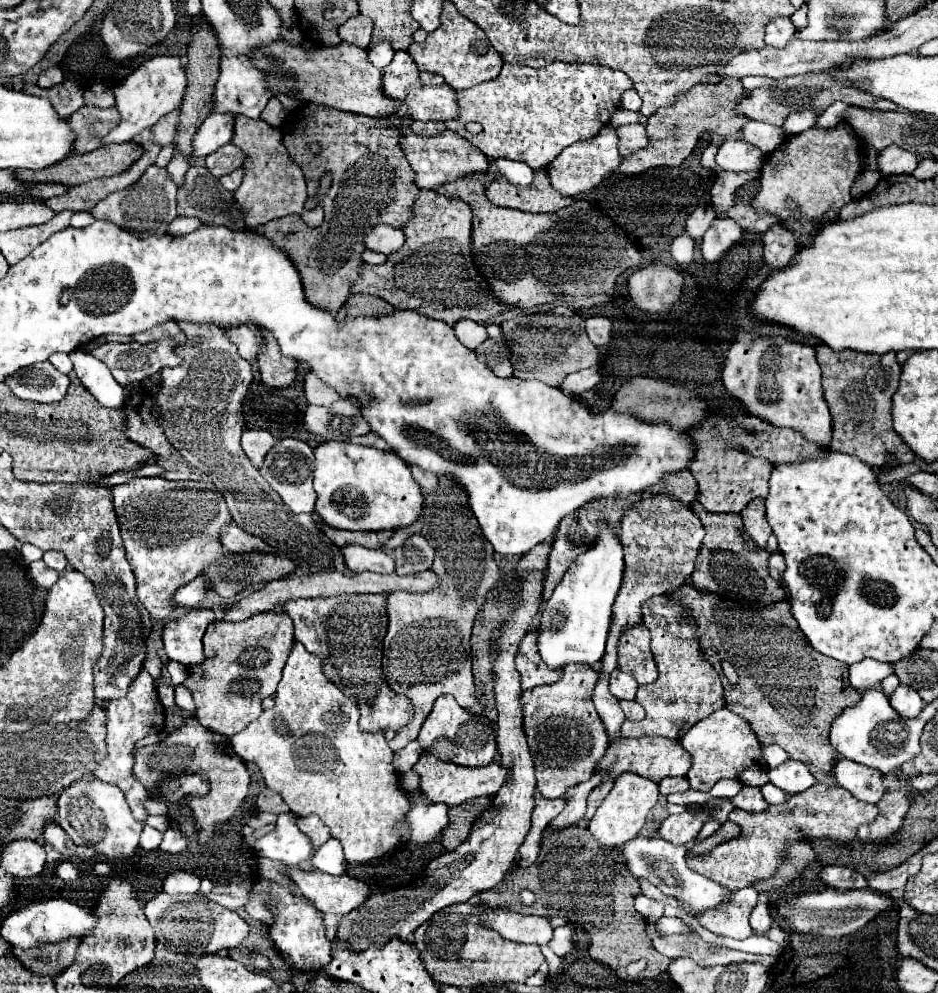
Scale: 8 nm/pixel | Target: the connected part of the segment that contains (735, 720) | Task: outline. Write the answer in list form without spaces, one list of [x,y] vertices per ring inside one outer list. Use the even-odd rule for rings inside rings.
[[[729,709],[715,711],[707,719],[701,719],[697,725],[691,727],[691,731],[681,739],[681,745],[691,755],[691,769],[687,773],[689,785],[695,791],[711,791],[711,787],[721,779],[737,779],[745,769],[749,767],[761,767],[761,743],[753,735],[749,723],[735,715]]]

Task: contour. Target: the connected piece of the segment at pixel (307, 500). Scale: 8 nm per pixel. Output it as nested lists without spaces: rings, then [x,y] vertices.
[[[283,439],[265,455],[265,461],[259,471],[293,513],[313,513],[317,497],[313,491],[313,467],[315,467],[315,457],[313,449],[307,443],[299,439]]]

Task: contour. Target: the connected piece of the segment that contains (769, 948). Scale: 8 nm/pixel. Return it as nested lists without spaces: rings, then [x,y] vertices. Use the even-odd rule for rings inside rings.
[[[688,915],[688,925],[691,925],[705,941],[713,943],[713,945],[723,945],[723,947],[729,947],[729,949],[741,949],[741,951],[751,951],[751,953],[765,953],[765,955],[779,955],[781,953],[781,947],[767,939],[767,937],[747,937],[747,939],[731,939],[731,937],[725,937],[725,935],[717,935],[717,933],[711,933],[707,929],[703,929],[699,922],[693,917]]]

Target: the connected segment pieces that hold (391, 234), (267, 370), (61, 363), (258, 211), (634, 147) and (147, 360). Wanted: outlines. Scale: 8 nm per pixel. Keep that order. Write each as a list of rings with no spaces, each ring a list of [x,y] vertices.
[[[379,225],[369,235],[365,235],[365,247],[385,255],[391,255],[393,251],[397,251],[403,245],[403,241],[405,241],[403,231],[389,225]]]
[[[263,331],[265,349],[257,359],[261,381],[269,387],[289,387],[295,379],[295,359],[285,359],[277,347],[277,341]]]
[[[53,353],[53,355],[49,357],[49,361],[51,361],[51,365],[55,365],[61,373],[69,373],[69,371],[73,369],[71,359],[69,359],[67,353]]]
[[[235,115],[235,133],[231,143],[245,151],[245,175],[233,197],[241,207],[241,215],[247,227],[259,227],[269,223],[271,219],[303,211],[307,199],[303,171],[301,167],[297,167],[297,163],[293,163],[287,147],[281,143],[281,131],[277,127],[271,127],[261,119]]]
[[[641,123],[617,127],[617,137],[619,137],[619,153],[621,153],[621,157],[633,155],[633,153],[645,149],[647,143],[649,143],[649,135],[645,131],[645,125],[641,125]]]
[[[171,339],[159,343],[103,343],[89,355],[103,361],[119,385],[131,385],[141,381],[167,365],[177,365],[181,357],[173,351],[177,345]]]

